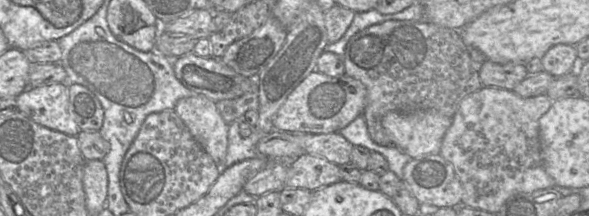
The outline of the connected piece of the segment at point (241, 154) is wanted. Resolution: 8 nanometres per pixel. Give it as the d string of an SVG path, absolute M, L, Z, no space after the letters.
M239 121L232 122L228 126L227 153L222 168L228 168L243 160L256 157L258 155L256 145L265 134L267 133L254 128L247 138L242 138L239 133Z

